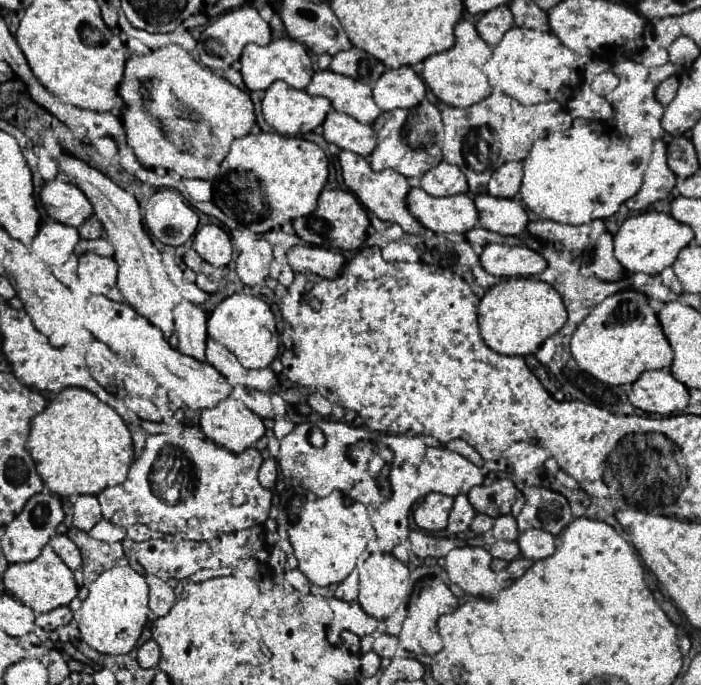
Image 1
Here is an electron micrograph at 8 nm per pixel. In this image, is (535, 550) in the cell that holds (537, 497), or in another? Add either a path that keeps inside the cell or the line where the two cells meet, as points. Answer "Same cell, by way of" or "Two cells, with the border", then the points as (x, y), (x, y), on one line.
Two cells, with the border (520, 534), (532, 528), (541, 528), (542, 530), (547, 530), (549, 533), (552, 533), (556, 537)

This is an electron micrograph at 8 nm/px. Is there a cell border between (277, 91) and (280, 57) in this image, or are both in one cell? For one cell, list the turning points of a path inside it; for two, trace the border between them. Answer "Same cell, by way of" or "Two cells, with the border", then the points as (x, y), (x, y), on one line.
Two cells, with the border (261, 93), (266, 91), (266, 88), (272, 82), (279, 79), (284, 80), (288, 86), (306, 89)

